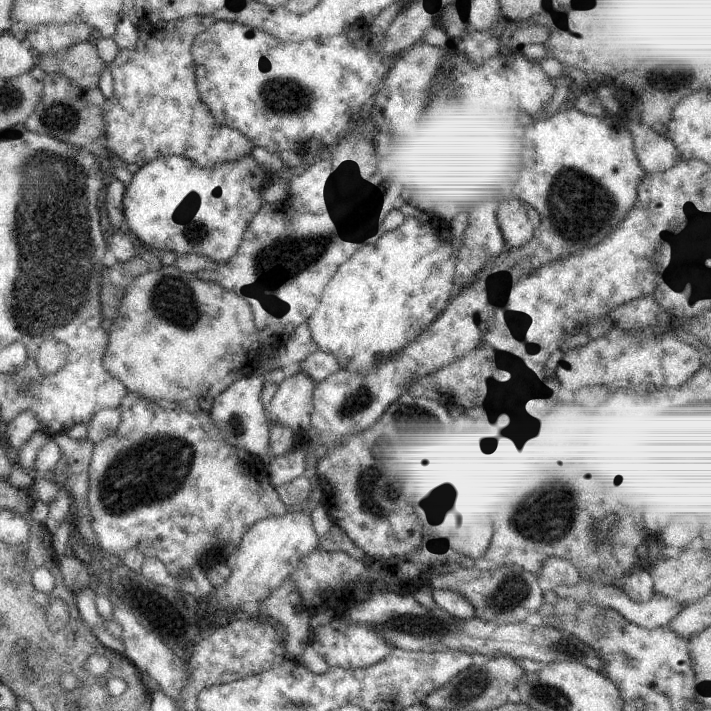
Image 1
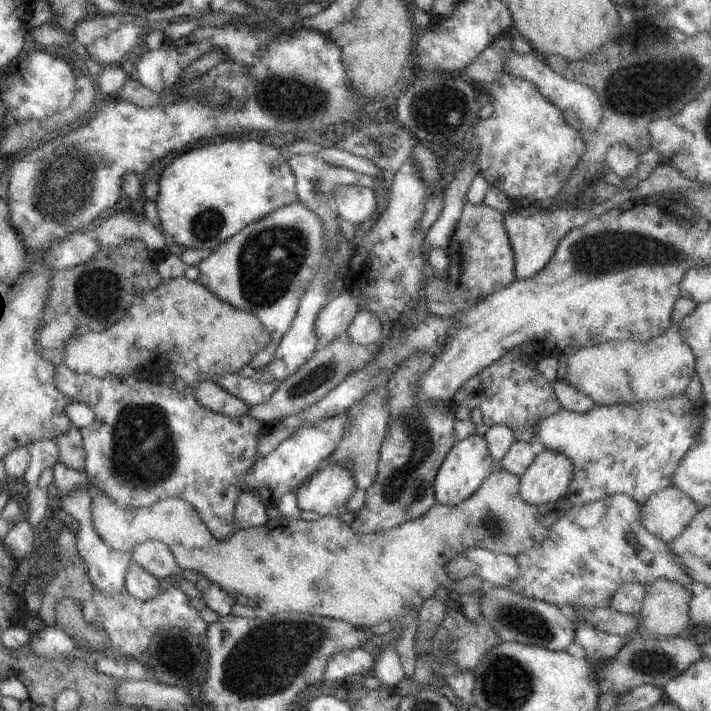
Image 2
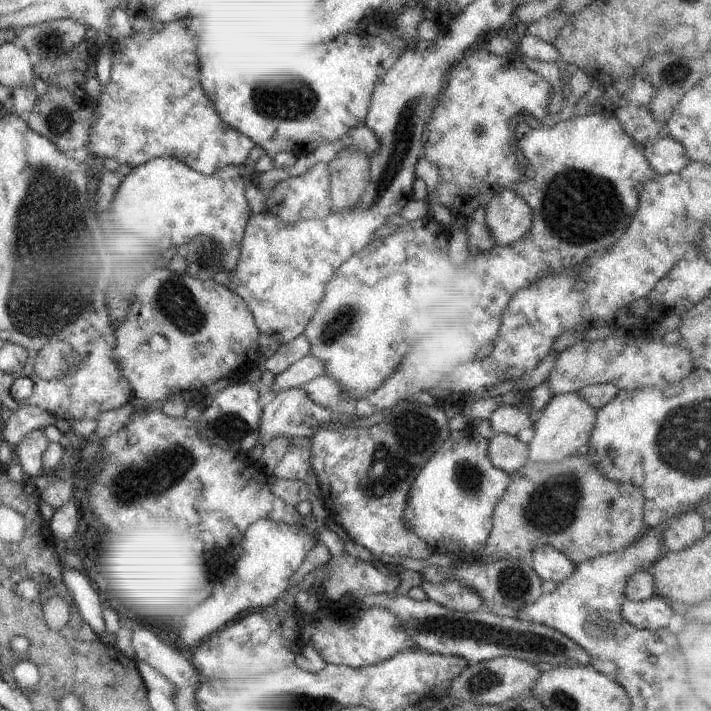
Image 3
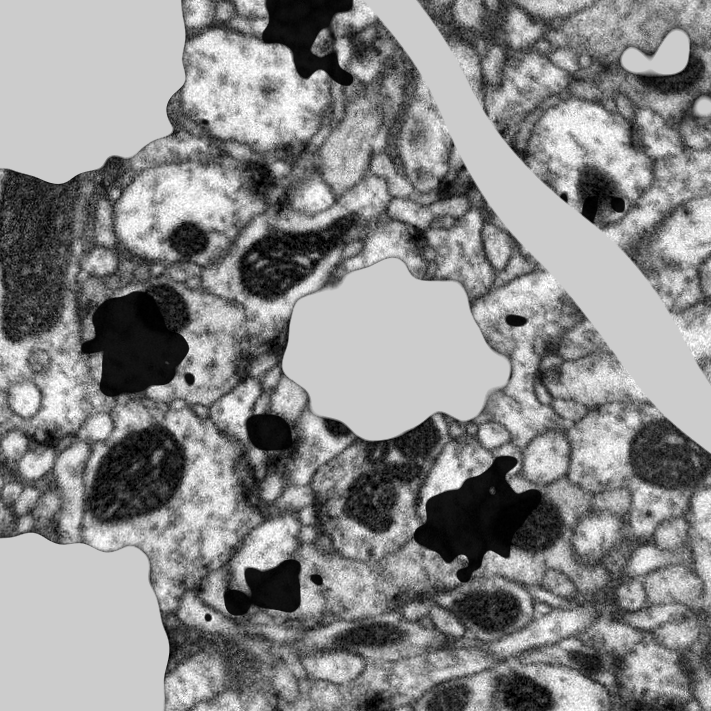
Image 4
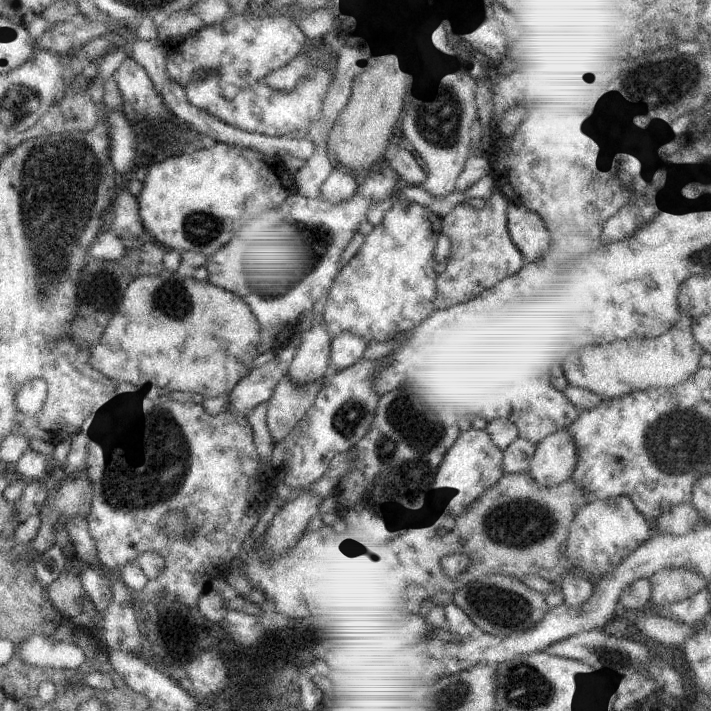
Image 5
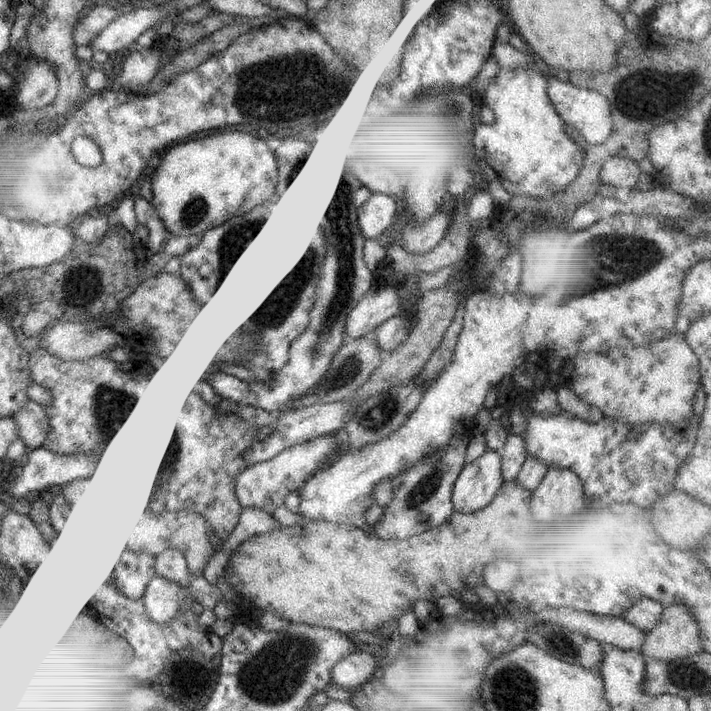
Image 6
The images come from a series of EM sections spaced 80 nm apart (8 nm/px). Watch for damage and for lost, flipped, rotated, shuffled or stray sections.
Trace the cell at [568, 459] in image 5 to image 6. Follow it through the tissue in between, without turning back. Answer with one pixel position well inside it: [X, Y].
[559, 493]

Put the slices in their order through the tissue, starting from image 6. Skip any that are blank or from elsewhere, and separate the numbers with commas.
6, 2, 5, 4, 1, 3

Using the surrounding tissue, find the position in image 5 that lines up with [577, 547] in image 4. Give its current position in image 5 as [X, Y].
[586, 540]

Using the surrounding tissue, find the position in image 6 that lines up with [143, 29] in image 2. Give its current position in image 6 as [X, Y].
[134, 24]

